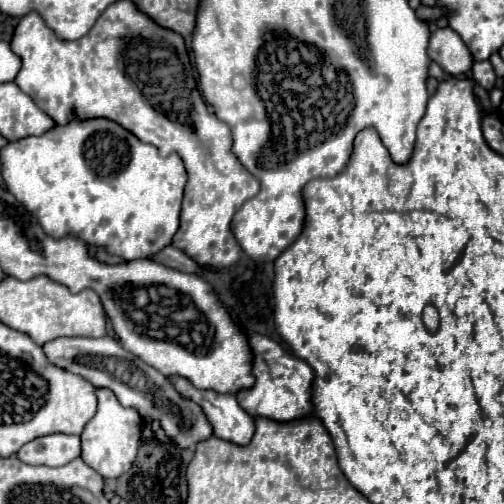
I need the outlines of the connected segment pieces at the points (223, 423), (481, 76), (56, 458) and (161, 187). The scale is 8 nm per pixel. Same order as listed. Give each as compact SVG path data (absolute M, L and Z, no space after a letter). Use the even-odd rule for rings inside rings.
M170 377L170 379L184 397L196 401L204 409L210 425L214 427L216 437L240 447L250 443L256 431L254 417L240 407L234 395L220 395L216 391L196 389L188 379L182 377Z
M476 61L472 65L472 77L486 91L492 91L496 87L496 75L492 71L490 61Z
M52 433L52 435L32 439L16 455L20 461L28 465L60 467L80 457L80 453L82 453L82 445L80 445L78 435Z
M88 119L88 121L72 121L64 127L56 125L54 129L50 129L48 133L40 135L40 137L26 137L20 141L10 141L4 149L2 149L2 177L6 181L8 191L38 219L38 223L44 227L44 231L50 237L64 237L66 233L74 233L76 237L84 239L88 245L96 245L96 247L106 247L108 253L118 255L126 261L130 259L142 259L142 257L152 257L158 251L162 251L164 247L172 245L172 237L180 227L180 211L182 211L182 195L184 195L184 185L188 181L186 169L182 159L172 153L168 157L160 157L158 149L154 145L142 143L138 137L134 137L130 131L126 131L124 127L120 127L118 123L110 121L110 119Z

